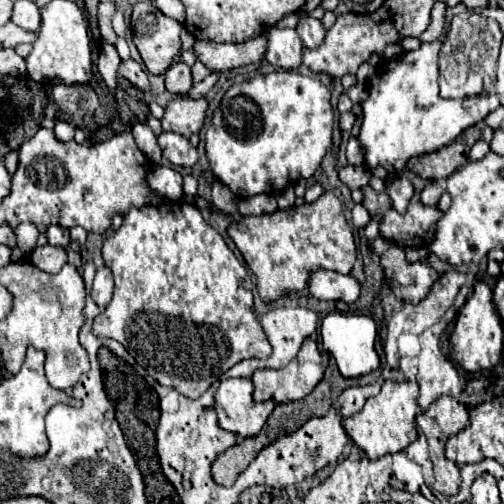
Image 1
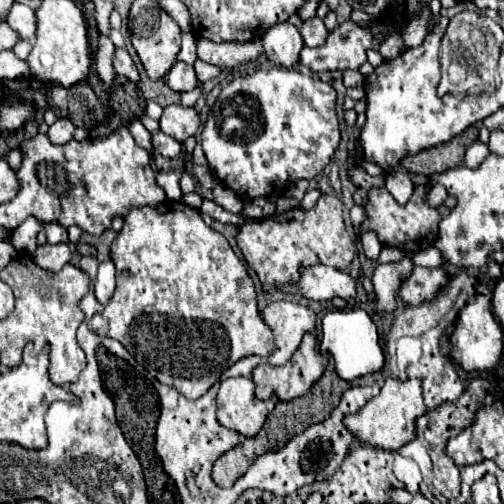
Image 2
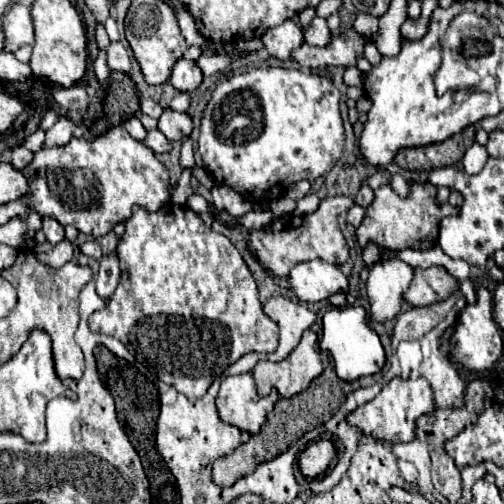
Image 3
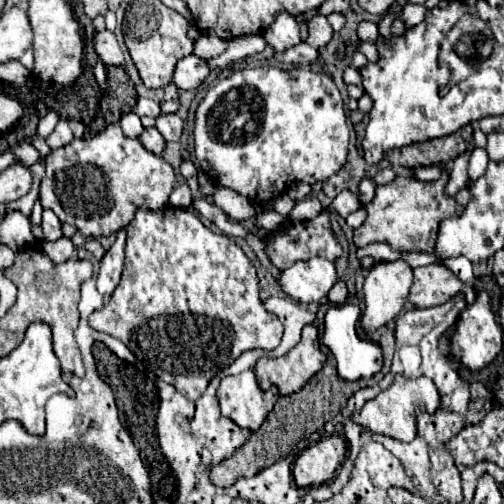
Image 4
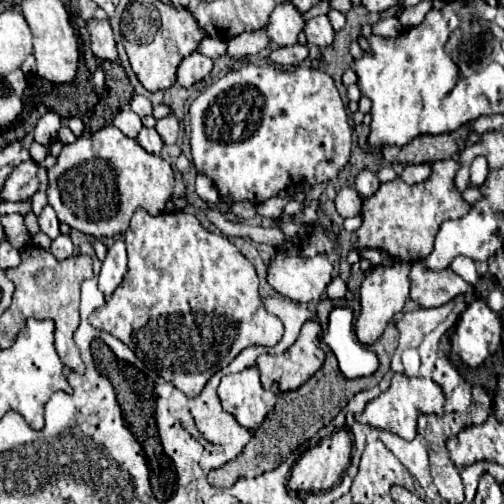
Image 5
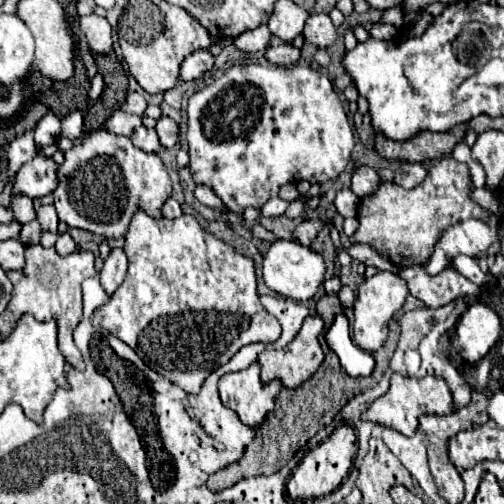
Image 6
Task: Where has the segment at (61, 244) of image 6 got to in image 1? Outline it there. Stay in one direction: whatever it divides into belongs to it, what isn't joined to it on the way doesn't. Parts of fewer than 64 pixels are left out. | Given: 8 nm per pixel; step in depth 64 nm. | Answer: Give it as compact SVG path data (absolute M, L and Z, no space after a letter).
M46 244L32 250L30 262L48 274L56 274L66 264L66 250Z

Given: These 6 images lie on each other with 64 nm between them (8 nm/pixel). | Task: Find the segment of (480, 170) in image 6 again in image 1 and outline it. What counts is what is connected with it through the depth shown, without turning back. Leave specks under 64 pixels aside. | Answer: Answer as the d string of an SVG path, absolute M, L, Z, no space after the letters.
M478 140L472 148L470 148L470 160L480 160L490 152L490 144L484 140Z

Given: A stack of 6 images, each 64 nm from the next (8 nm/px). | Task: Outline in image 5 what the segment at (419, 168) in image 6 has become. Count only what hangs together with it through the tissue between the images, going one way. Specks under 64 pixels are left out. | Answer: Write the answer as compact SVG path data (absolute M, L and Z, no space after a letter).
M416 164L416 166L404 166L404 172L402 172L402 180L406 180L408 184L414 184L414 182L424 182L428 180L432 174L432 168L430 164Z

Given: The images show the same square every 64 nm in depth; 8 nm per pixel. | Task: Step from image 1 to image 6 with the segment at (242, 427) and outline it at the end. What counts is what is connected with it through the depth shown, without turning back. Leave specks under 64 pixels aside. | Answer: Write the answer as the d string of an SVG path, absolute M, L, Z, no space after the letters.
M258 364L234 374L224 374L220 378L218 390L222 404L234 410L238 418L250 428L260 426L276 402L270 388L260 382Z

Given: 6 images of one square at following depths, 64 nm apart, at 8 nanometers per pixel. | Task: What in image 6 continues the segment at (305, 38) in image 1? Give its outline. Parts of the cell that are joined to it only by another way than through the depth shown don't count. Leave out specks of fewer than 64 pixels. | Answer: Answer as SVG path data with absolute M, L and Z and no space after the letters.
M312 14L306 20L304 26L304 38L306 42L318 46L318 48L328 48L336 40L336 28L330 20L328 14Z

